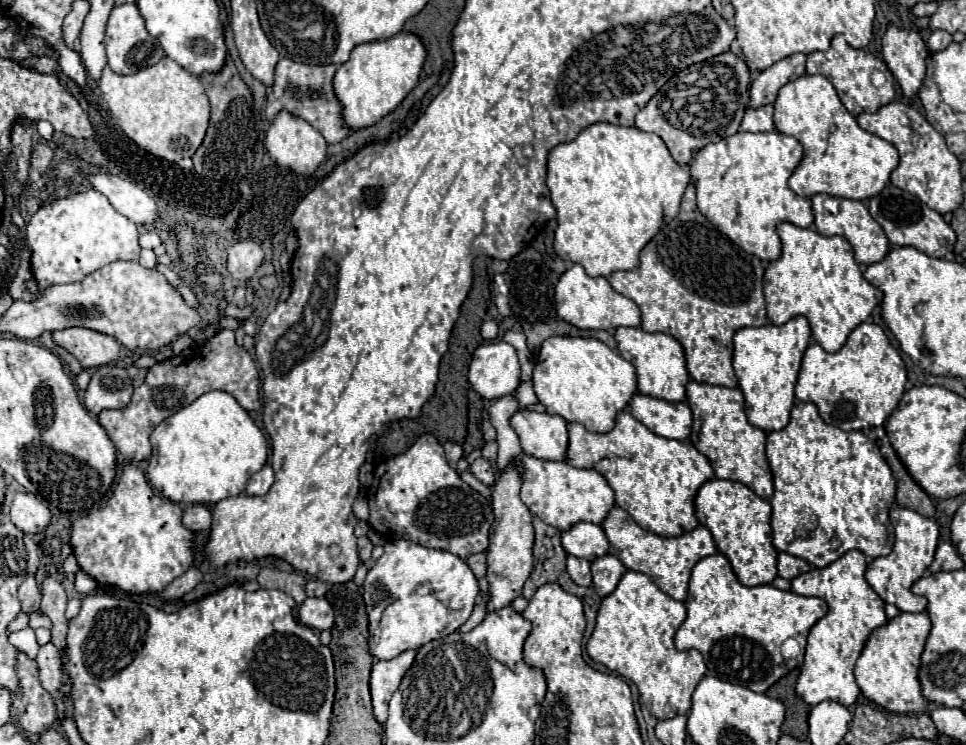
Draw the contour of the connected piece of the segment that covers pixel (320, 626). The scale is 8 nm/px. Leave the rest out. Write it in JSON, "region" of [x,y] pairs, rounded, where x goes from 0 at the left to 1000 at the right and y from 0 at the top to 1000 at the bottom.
{"region":[[[317,803],[308,816],[308,832],[327,846],[342,846],[346,838],[346,819],[337,803]]]}

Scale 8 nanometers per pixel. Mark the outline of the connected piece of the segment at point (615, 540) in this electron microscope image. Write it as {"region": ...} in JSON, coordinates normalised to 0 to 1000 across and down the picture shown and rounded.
{"region":[[[636,679],[629,687],[629,693],[623,701],[623,709],[625,709],[627,722],[631,728],[631,741],[636,746],[640,746],[650,765],[669,770],[687,797],[692,797],[692,800],[696,800],[698,805],[704,805],[704,808],[710,805],[712,779],[714,779],[714,768],[716,768],[718,757],[723,752],[743,741],[741,733],[739,733],[739,722],[735,717],[735,711],[731,711],[729,706],[720,706],[716,714],[710,714],[706,719],[687,722],[687,719],[681,719],[677,714],[671,714],[671,711],[663,709],[654,698],[654,693],[640,679]]]}

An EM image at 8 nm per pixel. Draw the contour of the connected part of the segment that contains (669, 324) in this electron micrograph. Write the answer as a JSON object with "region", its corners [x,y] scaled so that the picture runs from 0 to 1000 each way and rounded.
{"region":[[[712,247],[710,260],[706,266],[704,287],[694,301],[687,303],[687,311],[683,309],[667,330],[667,336],[663,338],[663,357],[652,365],[636,365],[629,373],[629,379],[640,395],[660,408],[665,419],[665,435],[663,435],[665,443],[689,446],[706,462],[710,475],[710,494],[716,510],[762,521],[764,510],[758,497],[758,470],[760,470],[758,451],[764,440],[793,435],[789,370],[791,370],[791,354],[787,346],[772,341],[768,333],[756,325],[756,319],[749,322],[749,328],[739,322],[739,317],[735,322],[735,301],[720,277],[720,252],[718,247]]]}

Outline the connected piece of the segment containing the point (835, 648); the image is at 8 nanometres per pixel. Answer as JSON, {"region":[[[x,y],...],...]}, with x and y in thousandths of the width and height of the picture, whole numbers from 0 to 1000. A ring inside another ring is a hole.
{"region":[[[880,738],[855,762],[841,762],[839,768],[820,776],[820,795],[832,800],[849,800],[857,811],[857,824],[849,830],[836,851],[834,881],[824,913],[824,932],[839,948],[851,940],[865,940],[874,948],[886,942],[890,923],[884,913],[884,891],[896,864],[901,848],[917,838],[915,805],[901,789],[894,776],[896,749],[890,738]]]}

